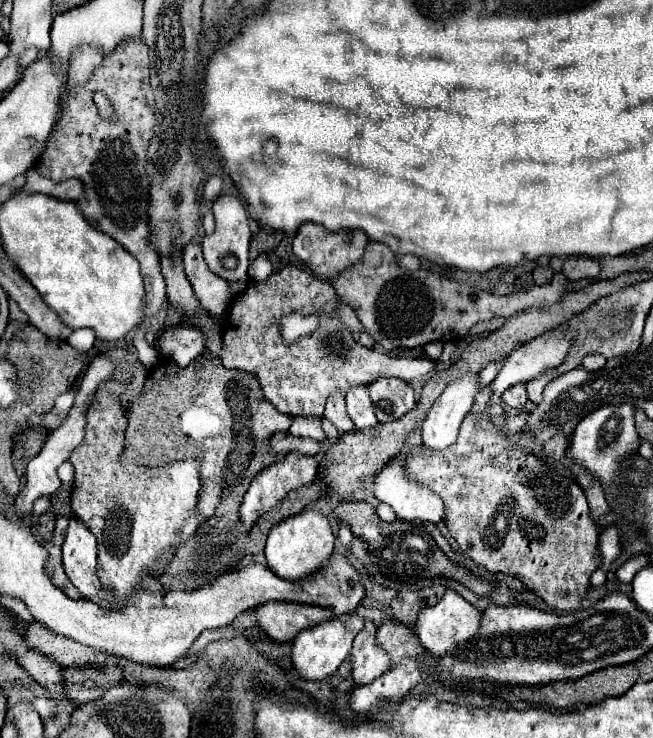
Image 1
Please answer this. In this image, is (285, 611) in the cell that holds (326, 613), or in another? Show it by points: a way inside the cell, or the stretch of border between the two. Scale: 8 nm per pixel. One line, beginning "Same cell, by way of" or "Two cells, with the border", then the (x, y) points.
Same cell, by way of (306, 611)

